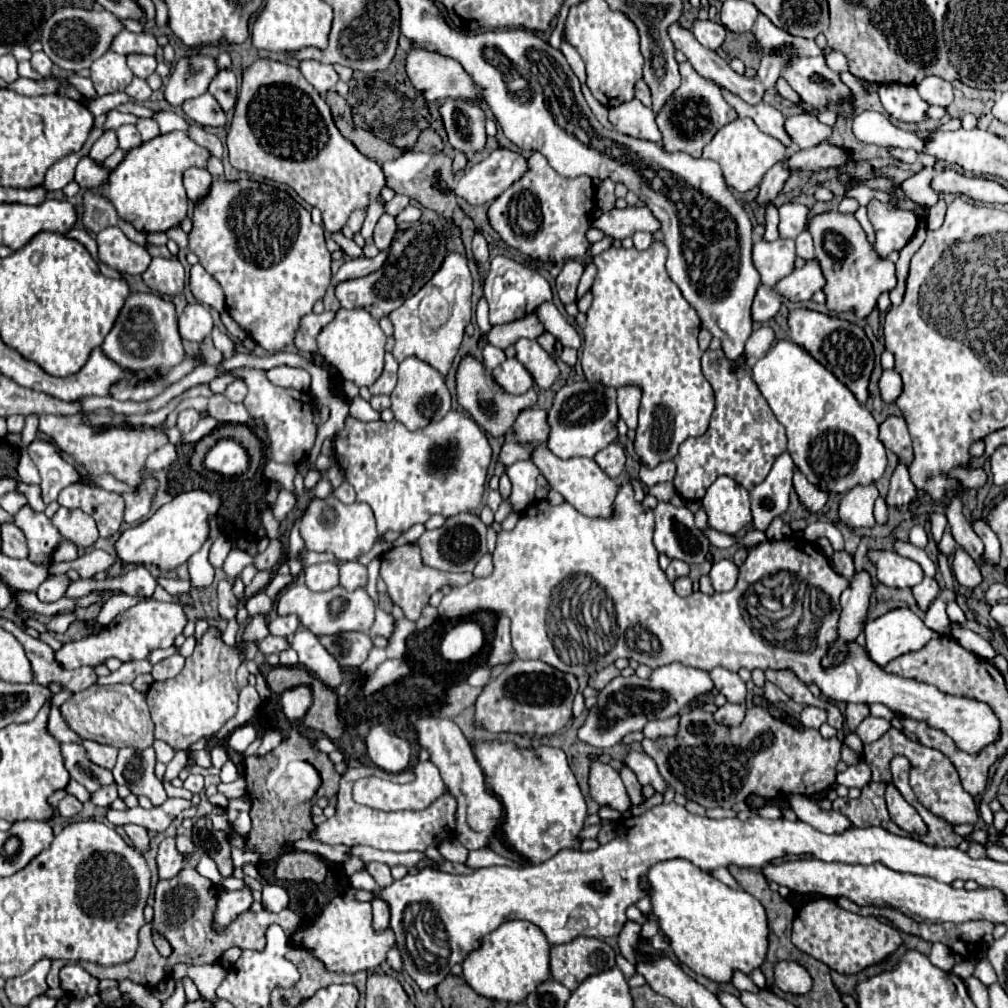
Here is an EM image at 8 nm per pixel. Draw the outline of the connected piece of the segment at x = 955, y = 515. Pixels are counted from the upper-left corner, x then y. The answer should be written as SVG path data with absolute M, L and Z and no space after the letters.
M953 497L951 503L947 505L947 521L949 521L951 533L953 533L953 539L957 541L957 545L961 545L977 563L981 563L983 543L977 537L977 533L971 529L971 523L961 513L961 499L959 497Z

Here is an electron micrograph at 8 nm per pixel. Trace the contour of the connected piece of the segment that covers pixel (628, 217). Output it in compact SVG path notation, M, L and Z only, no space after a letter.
M643 205L643 207L625 207L625 209L611 209L609 213L603 213L597 217L593 227L601 229L605 235L613 239L625 239L633 237L637 231L655 233L661 229L659 219Z

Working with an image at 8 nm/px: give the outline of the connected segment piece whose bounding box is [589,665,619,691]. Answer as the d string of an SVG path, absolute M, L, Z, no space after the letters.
M609 665L605 669L601 669L599 673L593 673L589 677L589 687L595 689L595 691L601 691L611 679L615 679L619 675L619 669L615 669L615 665Z

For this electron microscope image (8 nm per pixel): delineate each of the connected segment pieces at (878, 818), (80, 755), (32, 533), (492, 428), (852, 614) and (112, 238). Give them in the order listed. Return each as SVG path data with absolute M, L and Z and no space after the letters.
M867 783L861 789L859 799L835 799L833 801L833 811L843 813L855 827L883 827L889 833L899 833L905 835L891 819L885 807L885 783Z
M61 743L61 755L71 779L85 785L89 793L101 789L103 785L115 783L109 769L103 769L93 761L87 761L87 755L81 743Z
M27 505L15 515L15 525L25 531L29 543L29 561L49 569L53 565L51 557L55 549L59 549L59 545L63 543L61 533L43 513L33 513Z
M471 357L463 359L459 369L457 369L457 397L459 397L461 407L465 407L471 413L475 423L483 431L491 433L493 437L495 435L511 435L511 423L515 421L519 411L529 409L537 403L535 389L529 389L523 395L509 395L491 379L489 373L485 373L485 367Z
M855 573L851 579L849 589L843 591L841 595L841 619L839 619L839 641L829 649L829 655L823 659L823 667L831 667L841 661L843 655L843 645L847 641L857 639L861 627L865 625L867 619L867 609L869 609L869 597L873 593L871 577L867 573Z
M107 227L97 233L99 259L125 275L141 275L149 263L149 247L129 241L119 227Z

